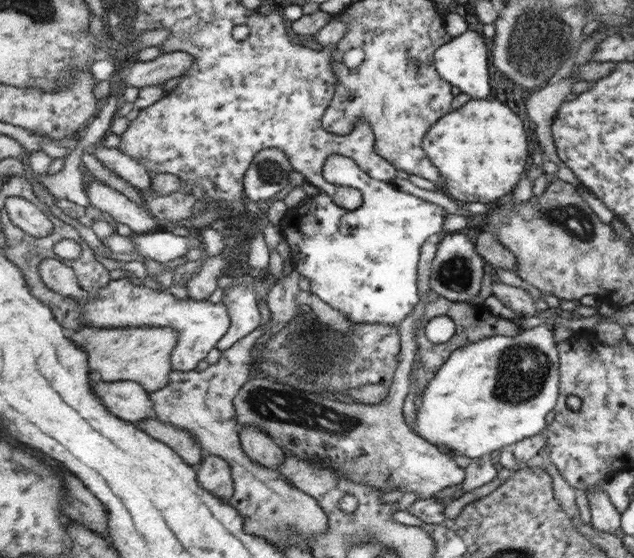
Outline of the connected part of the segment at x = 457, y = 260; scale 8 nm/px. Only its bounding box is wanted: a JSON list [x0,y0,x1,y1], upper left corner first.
[428,231,484,302]

